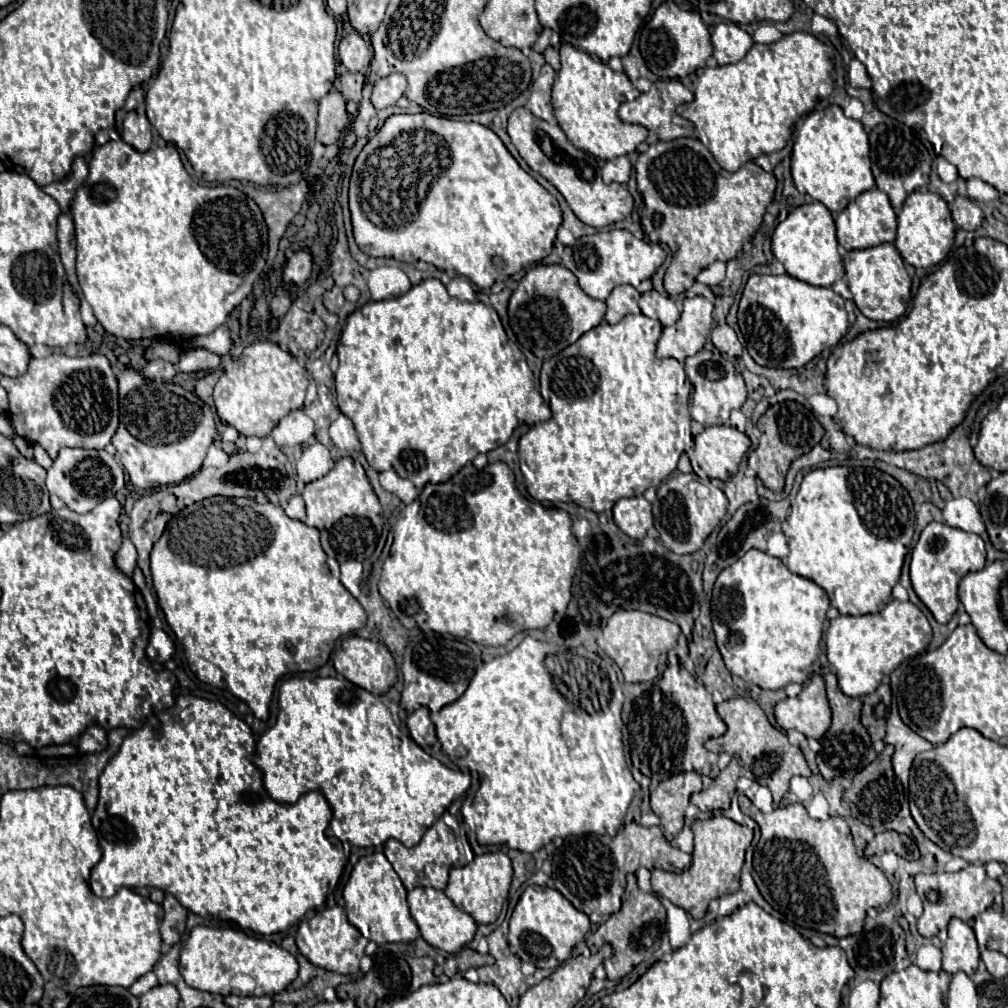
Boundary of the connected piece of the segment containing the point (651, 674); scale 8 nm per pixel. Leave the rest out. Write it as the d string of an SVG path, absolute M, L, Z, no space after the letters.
M638 610L614 612L614 616L608 620L604 628L604 640L606 640L604 652L618 664L626 682L646 682L658 676L656 672L658 658L662 652L668 652L670 648L676 646L678 636L680 636L678 624L662 620L660 616Z

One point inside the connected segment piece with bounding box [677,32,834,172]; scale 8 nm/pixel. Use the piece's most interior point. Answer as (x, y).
(739, 111)

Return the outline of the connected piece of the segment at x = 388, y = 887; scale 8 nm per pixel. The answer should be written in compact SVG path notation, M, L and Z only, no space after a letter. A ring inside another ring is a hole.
M370 854L358 860L350 880L344 886L344 900L350 923L362 936L376 944L410 942L420 936L420 930L412 920L406 904L406 888L402 886L398 874L384 854Z

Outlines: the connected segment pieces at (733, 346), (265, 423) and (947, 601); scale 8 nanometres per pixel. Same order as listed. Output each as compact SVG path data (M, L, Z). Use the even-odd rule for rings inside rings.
M728 324L712 330L712 344L726 356L742 356L744 350L743 344L736 338L736 332Z
M256 340L242 350L232 368L220 376L214 386L214 404L218 416L244 436L264 438L292 410L304 406L308 388L306 370L298 360L270 340Z
M932 522L922 530L922 534L912 550L910 578L912 578L914 592L928 606L928 610L934 614L934 618L940 624L946 624L958 608L956 590L958 590L960 578L972 570L982 570L984 562L986 562L984 540L978 534L962 532L958 528L946 528L946 524Z

